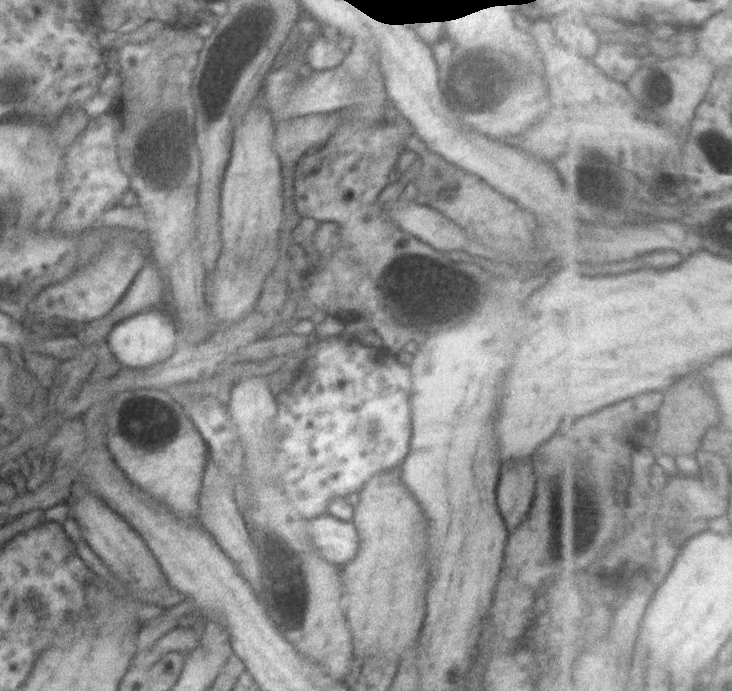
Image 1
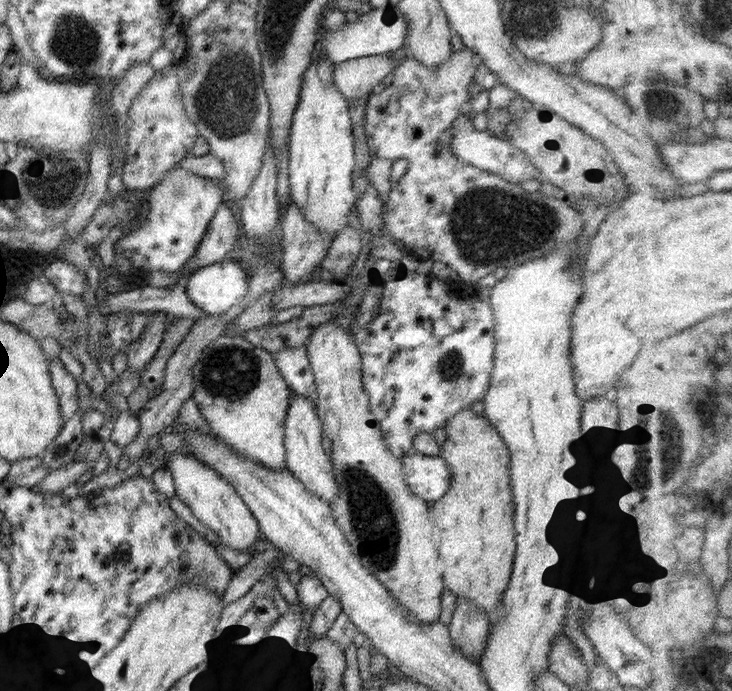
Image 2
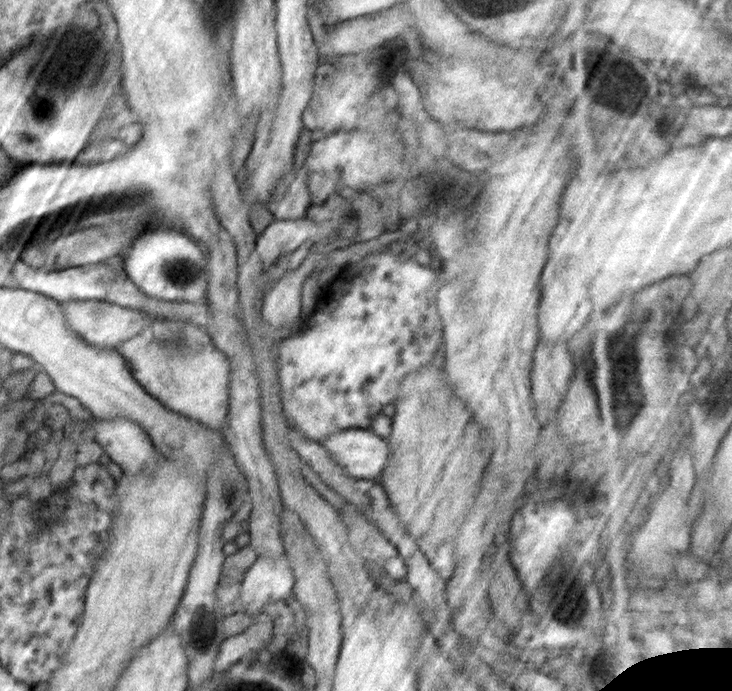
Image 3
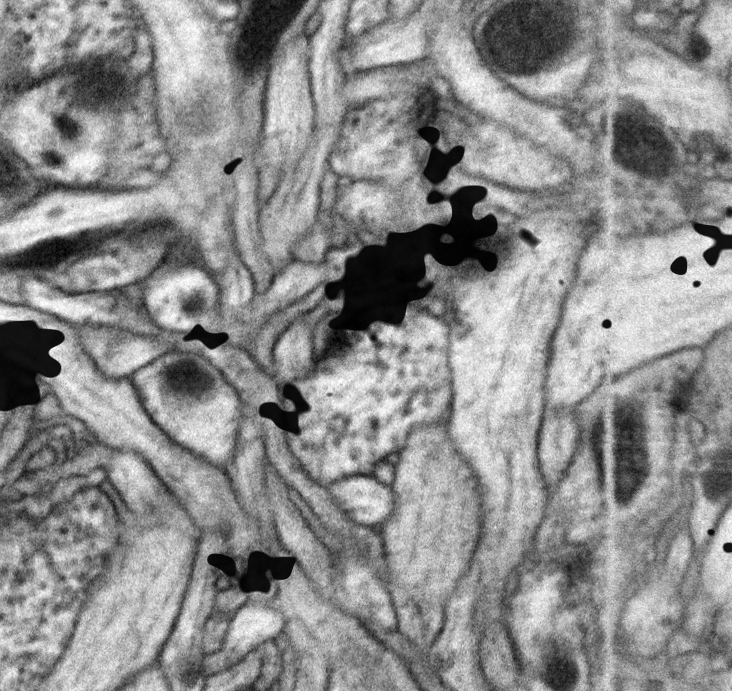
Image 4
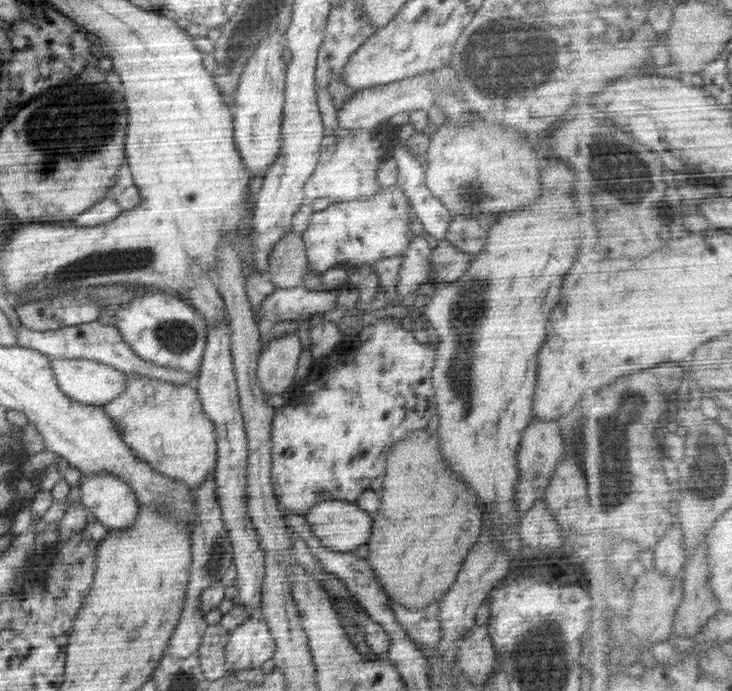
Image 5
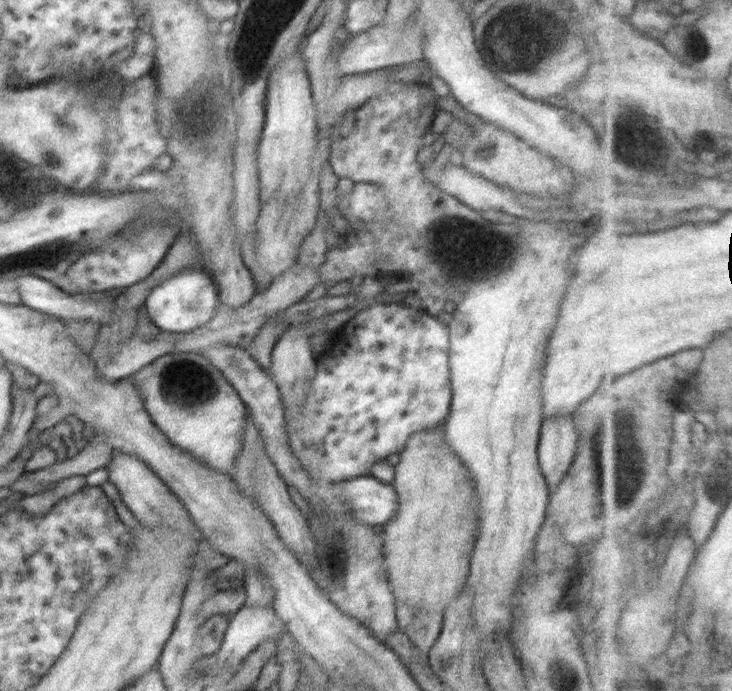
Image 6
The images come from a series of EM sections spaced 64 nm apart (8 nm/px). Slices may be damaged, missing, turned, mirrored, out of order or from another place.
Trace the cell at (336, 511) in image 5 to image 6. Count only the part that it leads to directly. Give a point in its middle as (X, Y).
(373, 503)

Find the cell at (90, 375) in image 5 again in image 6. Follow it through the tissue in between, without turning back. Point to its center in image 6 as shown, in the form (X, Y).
(119, 361)

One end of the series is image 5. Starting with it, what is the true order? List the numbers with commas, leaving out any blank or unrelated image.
5, 3, 4, 6, 1, 2

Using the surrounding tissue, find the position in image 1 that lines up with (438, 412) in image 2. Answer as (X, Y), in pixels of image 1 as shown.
(354, 477)

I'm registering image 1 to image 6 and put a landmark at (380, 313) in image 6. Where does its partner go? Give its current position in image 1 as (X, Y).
(341, 351)

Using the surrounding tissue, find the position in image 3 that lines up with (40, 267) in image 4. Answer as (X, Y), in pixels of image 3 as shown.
(22, 247)

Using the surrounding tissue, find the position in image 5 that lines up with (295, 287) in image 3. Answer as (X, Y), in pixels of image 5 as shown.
(289, 358)

